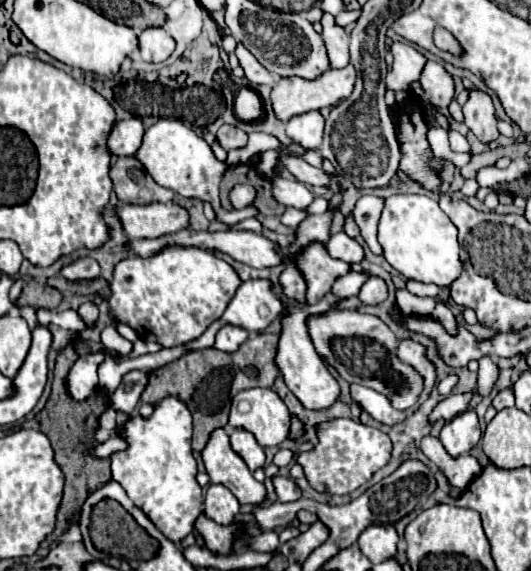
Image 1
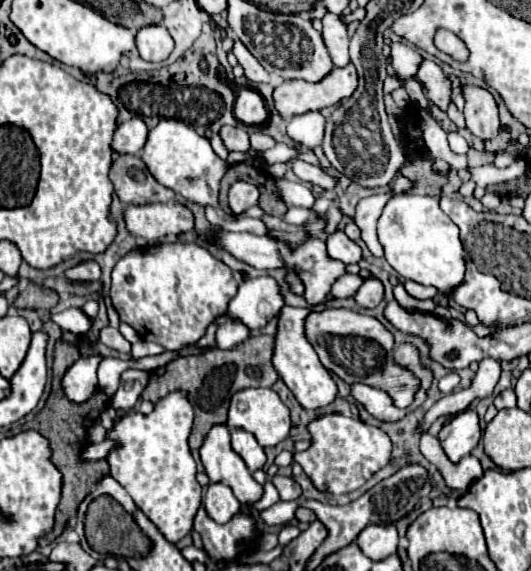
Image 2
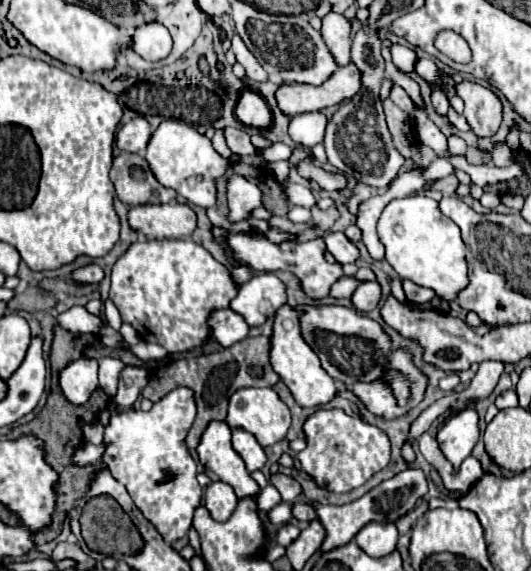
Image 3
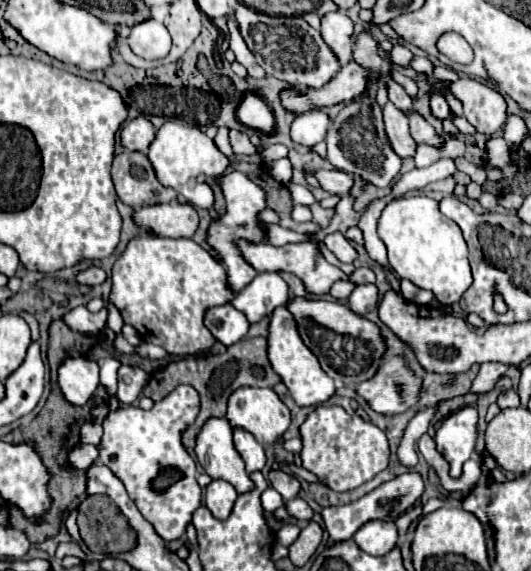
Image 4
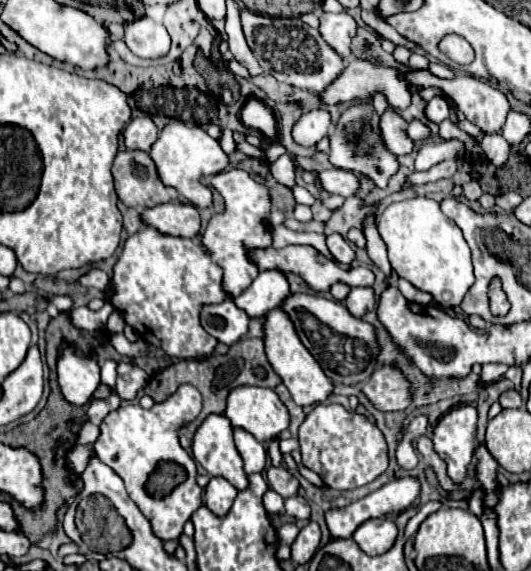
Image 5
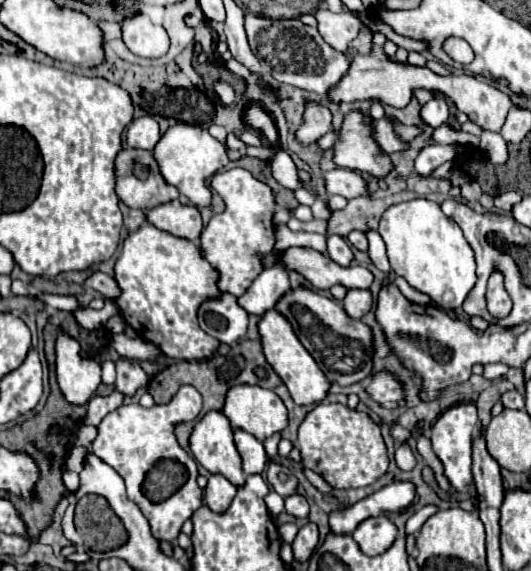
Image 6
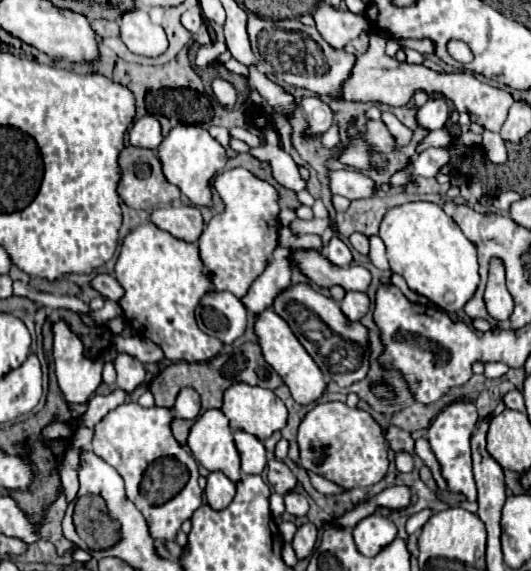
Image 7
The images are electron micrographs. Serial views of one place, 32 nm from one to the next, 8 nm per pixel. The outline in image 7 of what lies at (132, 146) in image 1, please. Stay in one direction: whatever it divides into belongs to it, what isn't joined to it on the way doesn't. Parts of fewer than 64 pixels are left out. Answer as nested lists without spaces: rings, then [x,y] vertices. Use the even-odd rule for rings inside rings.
[[[144,116],[140,120],[134,120],[128,132],[128,142],[138,148],[150,148],[156,150],[162,140],[162,128],[160,122],[154,116]]]

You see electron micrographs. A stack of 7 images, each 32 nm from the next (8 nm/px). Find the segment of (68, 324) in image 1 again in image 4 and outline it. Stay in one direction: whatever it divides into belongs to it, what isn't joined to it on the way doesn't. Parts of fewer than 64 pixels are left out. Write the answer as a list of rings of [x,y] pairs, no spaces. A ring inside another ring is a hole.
[[[78,306],[78,308],[72,308],[68,310],[64,316],[62,316],[62,322],[72,328],[74,332],[100,332],[104,326],[106,326],[106,308],[102,308],[100,312],[92,314],[88,312],[86,306]]]

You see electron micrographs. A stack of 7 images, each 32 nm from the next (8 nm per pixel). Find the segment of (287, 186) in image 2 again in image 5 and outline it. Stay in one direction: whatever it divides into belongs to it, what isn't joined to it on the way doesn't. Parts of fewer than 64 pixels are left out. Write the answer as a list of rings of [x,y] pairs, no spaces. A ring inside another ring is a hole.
[[[294,186],[292,188],[292,194],[294,194],[294,200],[296,200],[296,204],[306,204],[306,206],[312,206],[314,202],[316,202],[316,198],[306,190],[306,188],[302,188],[302,186]]]

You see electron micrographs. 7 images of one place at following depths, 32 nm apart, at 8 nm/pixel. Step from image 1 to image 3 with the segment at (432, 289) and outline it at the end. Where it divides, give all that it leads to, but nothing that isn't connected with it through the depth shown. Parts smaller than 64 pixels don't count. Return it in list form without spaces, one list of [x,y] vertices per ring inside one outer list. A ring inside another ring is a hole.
[[[404,280],[402,286],[404,286],[404,292],[406,292],[408,300],[412,300],[412,302],[428,302],[428,300],[432,300],[436,296],[436,292],[432,288],[418,286],[412,280]]]

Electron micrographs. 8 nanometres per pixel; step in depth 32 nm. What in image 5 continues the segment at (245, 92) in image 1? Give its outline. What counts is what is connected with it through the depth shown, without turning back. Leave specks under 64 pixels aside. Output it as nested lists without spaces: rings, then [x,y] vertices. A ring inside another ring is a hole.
[[[250,96],[244,102],[244,106],[240,110],[240,120],[248,128],[260,130],[268,140],[276,138],[276,118],[274,118],[272,110],[258,98]]]

